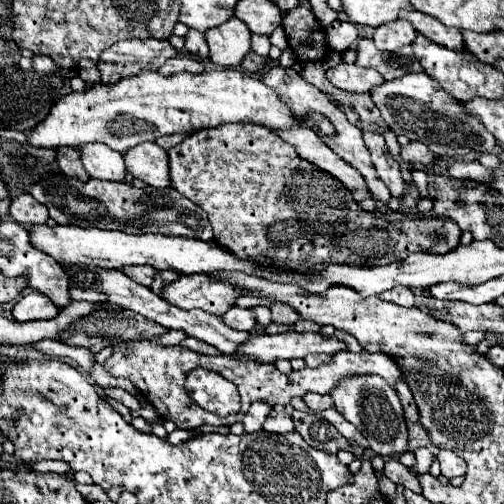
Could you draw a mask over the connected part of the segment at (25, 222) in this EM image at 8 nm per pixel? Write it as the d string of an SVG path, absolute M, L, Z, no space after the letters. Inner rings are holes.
M21 193L17 199L13 199L9 207L9 215L27 229L37 223L47 223L49 219L47 209L39 201L35 201L31 193Z

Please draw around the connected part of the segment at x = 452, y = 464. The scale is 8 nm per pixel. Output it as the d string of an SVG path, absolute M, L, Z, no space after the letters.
M441 449L439 451L439 463L441 463L441 475L451 479L451 477L457 477L457 475L463 475L465 473L465 461L453 453L453 451L445 451Z

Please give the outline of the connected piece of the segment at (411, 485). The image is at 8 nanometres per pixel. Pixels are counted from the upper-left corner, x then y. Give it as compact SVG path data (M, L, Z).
M389 459L385 463L385 475L395 483L395 485L403 485L405 489L411 489L415 493L421 493L421 483L419 477L415 473L411 473L399 459Z

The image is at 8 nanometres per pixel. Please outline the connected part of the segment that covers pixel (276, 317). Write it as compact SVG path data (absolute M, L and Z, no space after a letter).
M275 303L271 307L271 315L273 315L273 323L279 323L279 325L293 325L299 319L297 311L285 303Z

